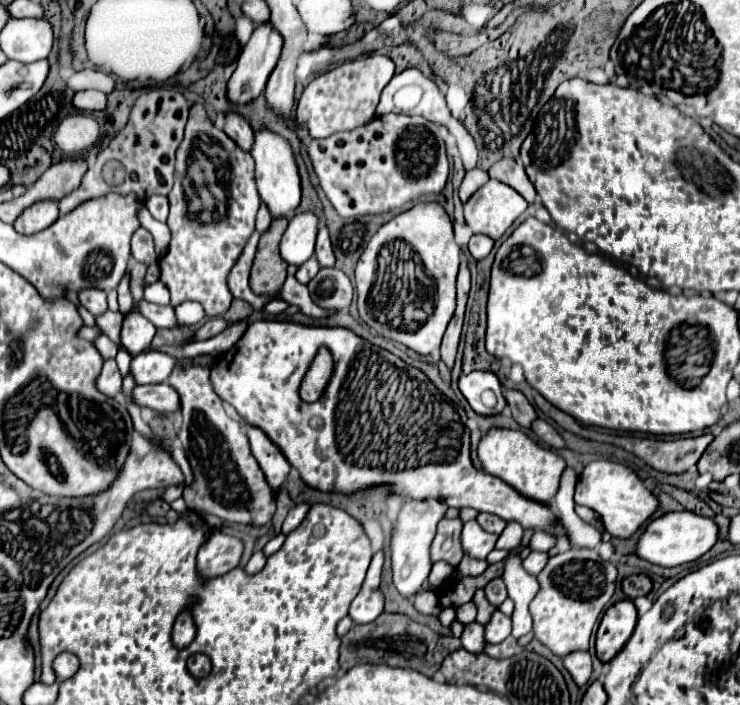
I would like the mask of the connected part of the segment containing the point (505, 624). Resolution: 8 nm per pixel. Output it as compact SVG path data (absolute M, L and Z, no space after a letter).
M495 611L491 621L485 627L485 639L487 643L501 643L511 635L511 619L505 617L501 611Z

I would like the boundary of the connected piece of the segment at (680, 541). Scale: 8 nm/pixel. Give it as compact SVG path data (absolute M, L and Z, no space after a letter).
M693 511L667 513L659 519L653 519L647 525L643 535L639 537L637 555L641 559L655 563L655 565L661 565L661 567L677 567L677 565L695 561L701 555L705 555L715 545L717 537L719 537L719 525L709 517L701 517Z

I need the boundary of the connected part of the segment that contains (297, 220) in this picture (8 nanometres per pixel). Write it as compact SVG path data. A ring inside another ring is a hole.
M297 213L281 239L281 257L291 265L305 263L315 249L315 237L317 237L317 215Z

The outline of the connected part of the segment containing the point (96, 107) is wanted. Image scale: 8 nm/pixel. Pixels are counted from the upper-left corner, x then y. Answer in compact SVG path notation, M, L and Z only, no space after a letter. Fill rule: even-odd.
M85 89L73 95L73 107L79 111L101 111L107 105L107 97L101 91Z

